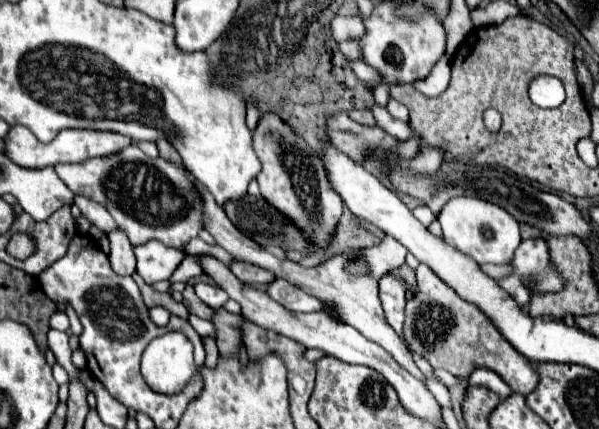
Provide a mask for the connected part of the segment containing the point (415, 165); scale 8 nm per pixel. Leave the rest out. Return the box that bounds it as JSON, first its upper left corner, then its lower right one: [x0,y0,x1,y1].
[410,148,444,174]

